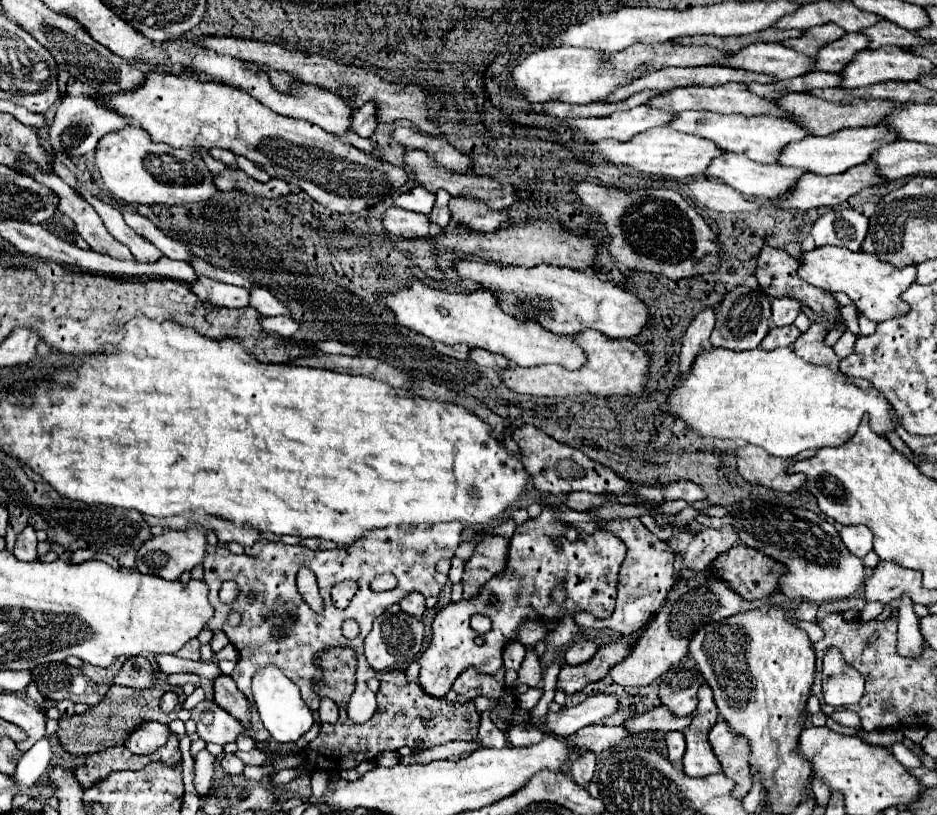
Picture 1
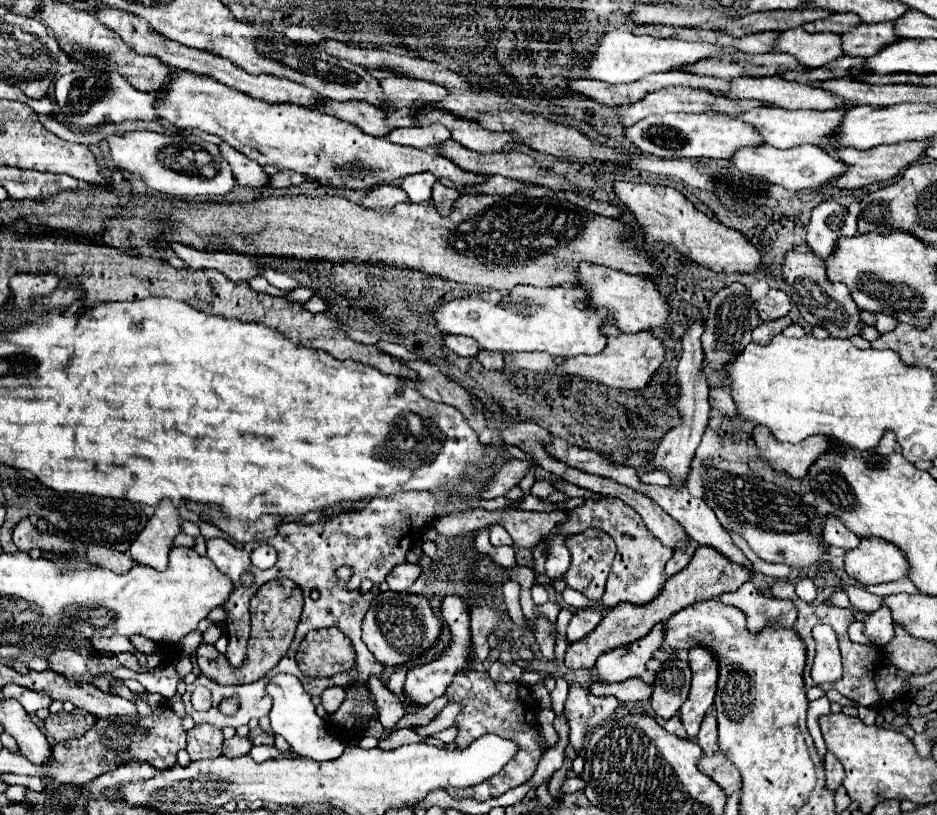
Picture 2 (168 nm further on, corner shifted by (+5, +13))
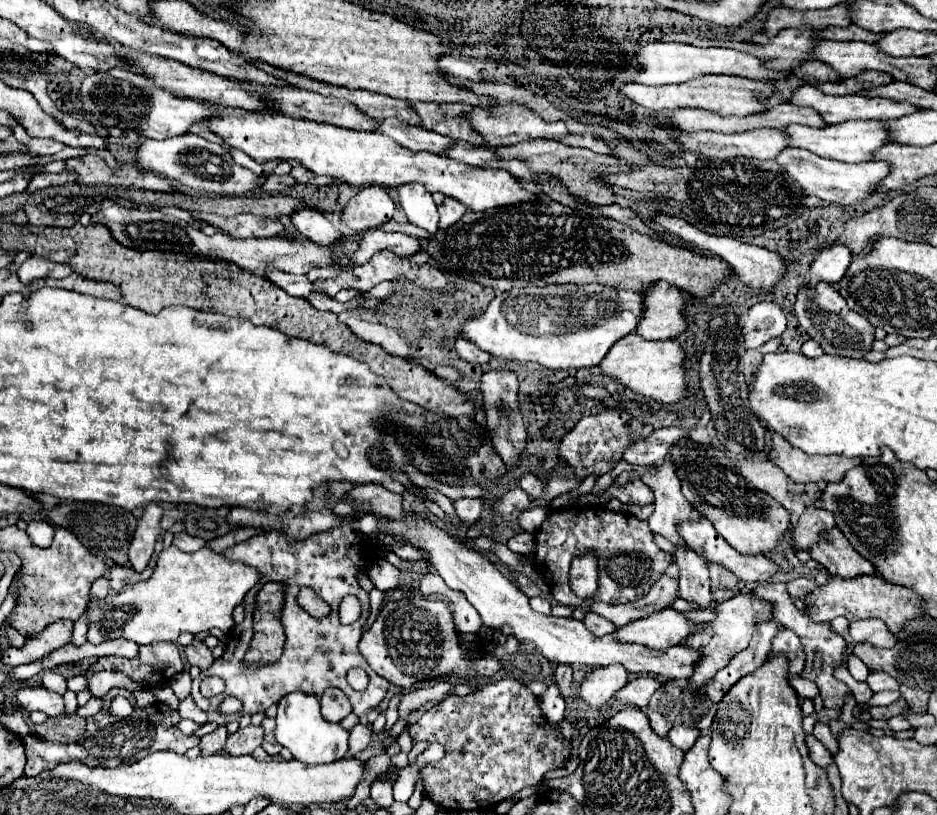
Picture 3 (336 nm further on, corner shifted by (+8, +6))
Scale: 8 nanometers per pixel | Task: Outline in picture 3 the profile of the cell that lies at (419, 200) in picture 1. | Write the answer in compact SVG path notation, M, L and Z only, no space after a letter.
M404 184L398 188L398 194L408 220L434 234L438 230L438 212L432 194L422 184Z

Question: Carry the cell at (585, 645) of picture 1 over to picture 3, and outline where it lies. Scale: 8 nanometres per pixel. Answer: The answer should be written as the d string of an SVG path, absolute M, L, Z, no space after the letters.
M586 612L582 622L588 628L588 632L592 632L594 636L606 636L606 634L612 634L616 630L616 626L610 620L606 620L602 616L596 616L594 612Z

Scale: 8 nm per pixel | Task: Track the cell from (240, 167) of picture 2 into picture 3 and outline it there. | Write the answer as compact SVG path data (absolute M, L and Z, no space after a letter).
M270 174L270 176L266 176L264 184L260 184L260 190L263 193L277 194L282 192L282 188L288 188L288 186L292 186L292 184L294 184L294 178L292 178L290 174L286 174L286 176Z

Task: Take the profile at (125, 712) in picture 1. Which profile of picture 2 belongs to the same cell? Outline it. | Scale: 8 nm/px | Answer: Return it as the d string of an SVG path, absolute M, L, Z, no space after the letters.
M73 709L71 713L67 711L51 713L45 719L45 729L53 741L67 741L67 739L81 737L87 729L91 729L93 723L95 723L95 717L91 713L83 709Z

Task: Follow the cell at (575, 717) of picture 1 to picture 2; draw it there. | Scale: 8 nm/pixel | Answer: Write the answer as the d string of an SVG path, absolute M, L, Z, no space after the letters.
M639 677L635 679L627 679L623 683L617 685L603 685L603 681L597 681L591 685L591 693L595 695L613 695L617 697L621 703L629 703L629 701L645 701L651 697L651 685L647 685L645 681L641 681Z

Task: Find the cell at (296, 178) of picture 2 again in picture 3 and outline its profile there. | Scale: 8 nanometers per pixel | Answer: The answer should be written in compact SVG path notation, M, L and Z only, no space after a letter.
M294 166L292 168L292 178L296 180L296 184L330 184L332 178L326 176L314 176L312 172L308 172L302 166Z

